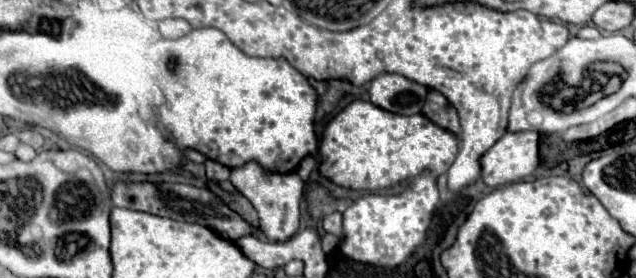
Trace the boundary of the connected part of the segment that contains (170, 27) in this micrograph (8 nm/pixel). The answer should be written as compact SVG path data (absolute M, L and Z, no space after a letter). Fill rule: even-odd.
M167 18L159 22L159 32L163 38L181 38L191 32L191 26L181 18Z

